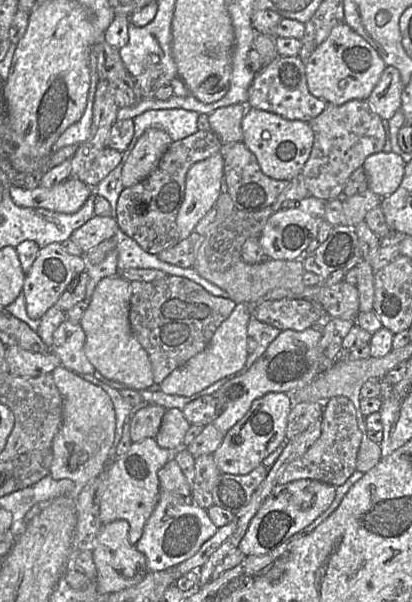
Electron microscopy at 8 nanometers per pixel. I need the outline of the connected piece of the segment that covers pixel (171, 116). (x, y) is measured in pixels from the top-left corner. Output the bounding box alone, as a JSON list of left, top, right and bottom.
[126,108,198,150]

